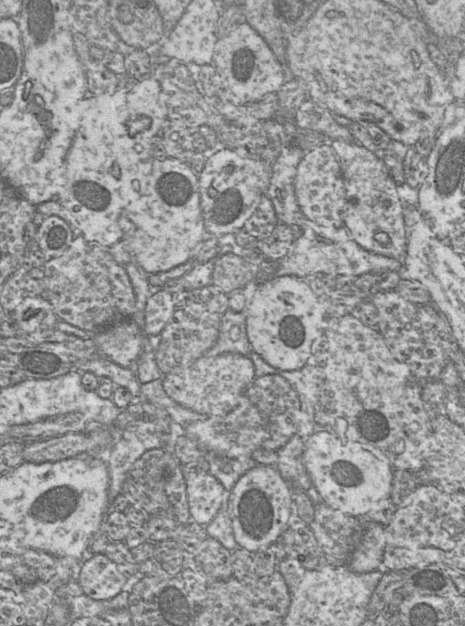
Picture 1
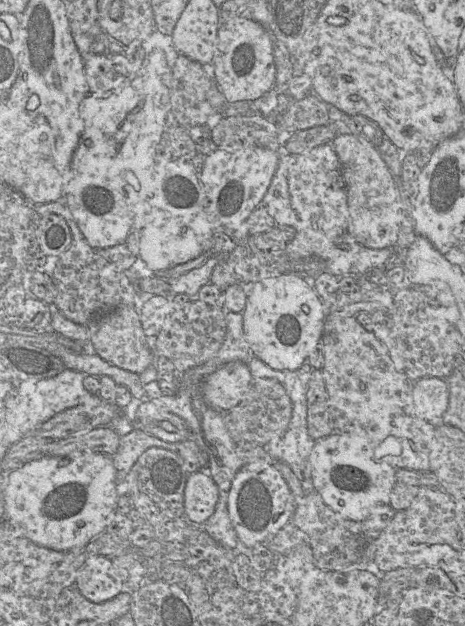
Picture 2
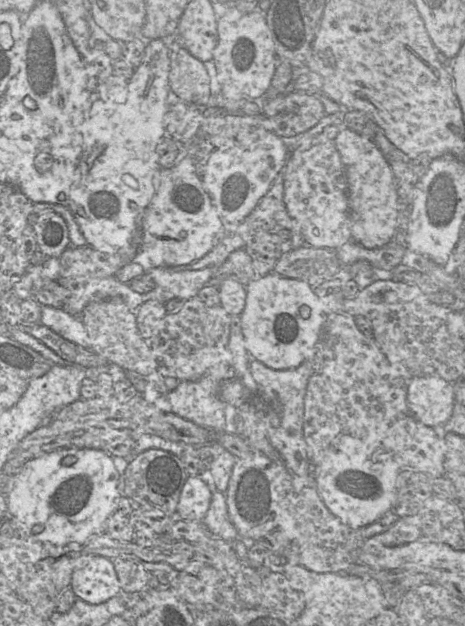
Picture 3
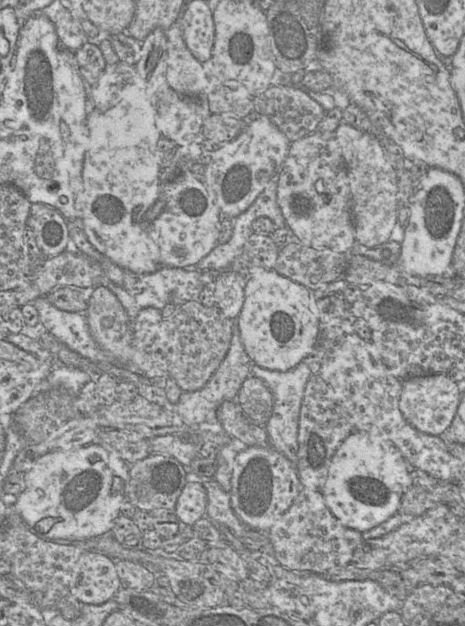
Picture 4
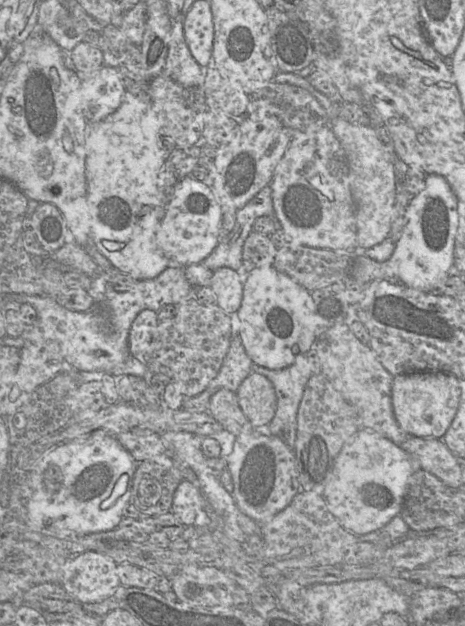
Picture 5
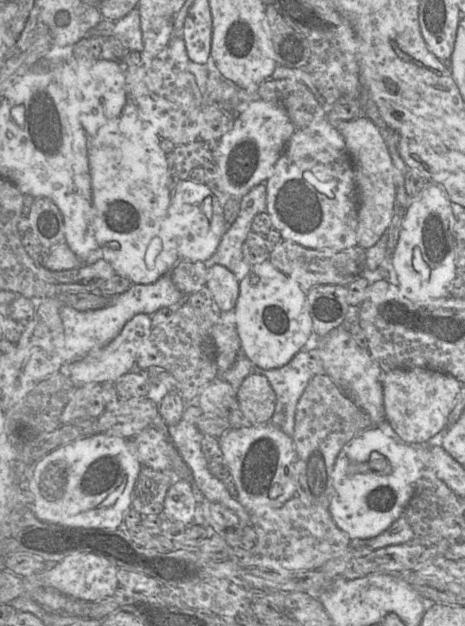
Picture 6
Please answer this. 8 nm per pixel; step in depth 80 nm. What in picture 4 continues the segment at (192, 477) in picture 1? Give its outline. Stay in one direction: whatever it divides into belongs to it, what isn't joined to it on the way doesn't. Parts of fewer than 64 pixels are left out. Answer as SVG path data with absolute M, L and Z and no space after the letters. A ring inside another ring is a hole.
M188 481L184 485L174 508L183 525L192 525L206 515L207 494L204 484Z

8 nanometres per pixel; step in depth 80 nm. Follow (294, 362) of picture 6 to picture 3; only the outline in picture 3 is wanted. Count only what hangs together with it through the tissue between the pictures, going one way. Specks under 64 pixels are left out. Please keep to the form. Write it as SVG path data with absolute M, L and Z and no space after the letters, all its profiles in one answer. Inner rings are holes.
M252 359L249 363L249 371L263 400L268 401L272 409L276 410L280 417L280 425L270 428L267 431L267 438L280 453L285 466L292 475L300 481L309 481L313 473L313 467L307 456L307 446L303 436L303 420L306 388L308 380L313 374L310 363L304 361L293 369L274 370L258 360Z

